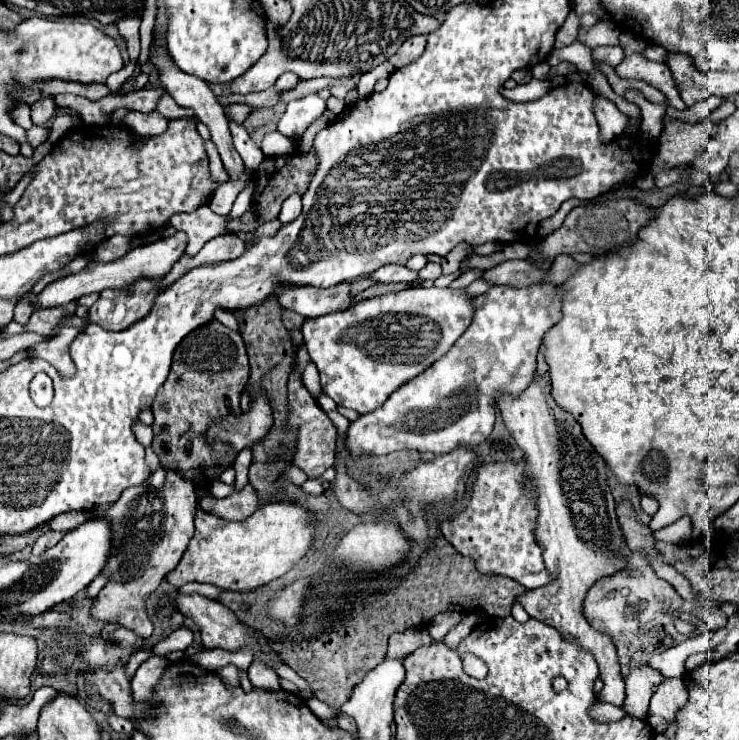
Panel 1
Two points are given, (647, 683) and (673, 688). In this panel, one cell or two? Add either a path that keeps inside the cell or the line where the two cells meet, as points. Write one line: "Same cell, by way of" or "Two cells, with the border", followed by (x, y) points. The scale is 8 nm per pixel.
Two cells, with the border (649, 715), (651, 697), (655, 694), (655, 691), (657, 691), (657, 689), (663, 684), (663, 681), (665, 681), (666, 678)

